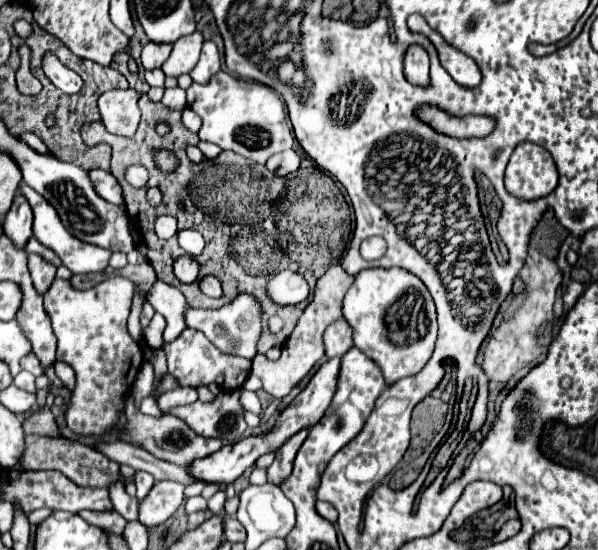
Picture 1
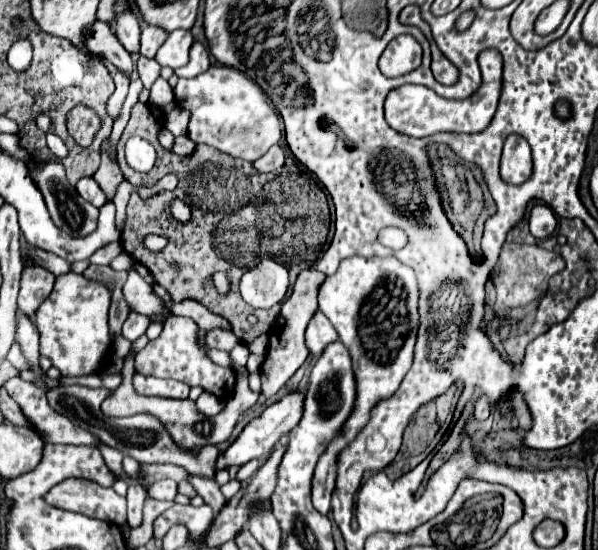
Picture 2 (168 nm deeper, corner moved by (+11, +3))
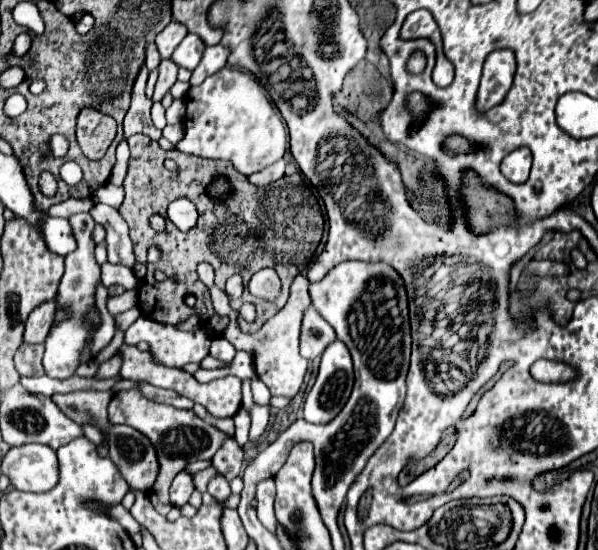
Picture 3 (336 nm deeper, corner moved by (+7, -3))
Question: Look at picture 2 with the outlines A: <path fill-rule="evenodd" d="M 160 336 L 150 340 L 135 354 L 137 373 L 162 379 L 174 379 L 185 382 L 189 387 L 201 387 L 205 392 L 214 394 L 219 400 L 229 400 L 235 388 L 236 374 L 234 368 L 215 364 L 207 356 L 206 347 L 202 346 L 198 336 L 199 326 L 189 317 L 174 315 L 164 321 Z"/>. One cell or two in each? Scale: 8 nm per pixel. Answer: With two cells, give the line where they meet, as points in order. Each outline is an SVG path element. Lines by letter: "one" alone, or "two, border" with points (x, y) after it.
A: one

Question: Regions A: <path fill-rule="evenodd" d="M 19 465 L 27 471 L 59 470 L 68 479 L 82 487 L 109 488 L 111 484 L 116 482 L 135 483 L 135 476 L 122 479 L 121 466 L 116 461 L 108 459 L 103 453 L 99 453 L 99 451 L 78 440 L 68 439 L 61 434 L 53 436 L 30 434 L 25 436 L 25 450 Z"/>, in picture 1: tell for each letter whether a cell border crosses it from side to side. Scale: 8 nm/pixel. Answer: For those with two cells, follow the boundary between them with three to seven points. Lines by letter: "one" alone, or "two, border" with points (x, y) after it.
A: one

